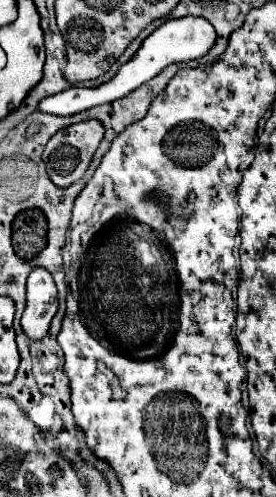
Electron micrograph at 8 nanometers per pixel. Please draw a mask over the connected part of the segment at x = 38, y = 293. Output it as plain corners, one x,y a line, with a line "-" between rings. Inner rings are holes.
34,270
26,282
26,310
22,314
22,330
30,340
40,340
48,334
50,322
58,310
56,284
48,270

